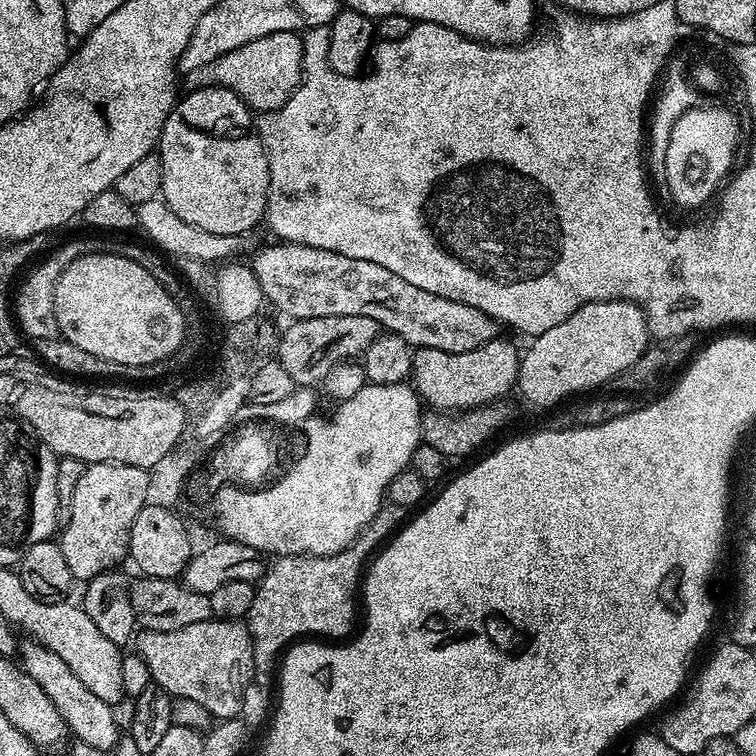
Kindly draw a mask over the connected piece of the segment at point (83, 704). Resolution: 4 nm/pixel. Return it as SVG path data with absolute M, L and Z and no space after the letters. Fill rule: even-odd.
M28 638L19 645L18 660L26 670L26 674L30 674L30 678L34 678L34 682L38 682L38 686L42 686L42 691L57 707L58 714L62 714L69 733L73 737L77 736L85 744L85 749L97 748L107 753L109 748L114 748L116 743L122 739L122 732L116 725L116 716L112 713L115 712L113 705L102 702L102 698L97 698L76 677L74 670L70 670L70 666L66 666L66 662L62 662L62 658L58 658L58 654L54 654L54 650Z

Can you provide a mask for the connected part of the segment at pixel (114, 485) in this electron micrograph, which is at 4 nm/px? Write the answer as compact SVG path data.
M89 464L78 486L74 486L74 503L70 526L59 533L62 555L70 565L73 581L87 582L103 572L111 572L120 559L128 556L130 526L138 510L146 504L149 469L129 464Z

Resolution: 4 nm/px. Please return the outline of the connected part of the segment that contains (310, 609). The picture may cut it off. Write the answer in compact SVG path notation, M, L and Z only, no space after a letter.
M385 503L349 548L329 556L281 556L271 561L273 564L256 584L254 602L246 617L246 627L252 636L254 682L246 686L240 716L249 729L269 719L274 704L274 669L278 657L293 641L297 638L344 638L352 627L357 627L356 592L358 596L366 565L405 520L406 510L402 506Z

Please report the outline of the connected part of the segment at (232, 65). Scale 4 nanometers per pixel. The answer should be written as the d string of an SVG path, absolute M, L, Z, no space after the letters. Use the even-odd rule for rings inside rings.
M282 32L279 36L267 36L251 40L246 46L230 54L222 54L213 64L191 73L191 83L196 86L212 85L229 88L245 101L253 113L277 112L284 101L296 93L296 87L304 79L304 54L301 37L295 32ZM216 68L216 78L211 78Z

